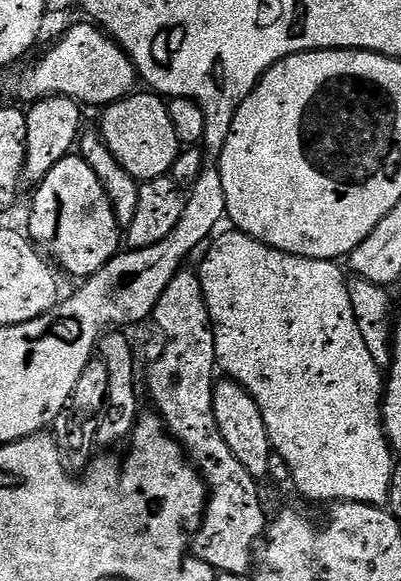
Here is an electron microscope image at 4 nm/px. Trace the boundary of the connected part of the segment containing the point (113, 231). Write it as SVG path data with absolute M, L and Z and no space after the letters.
M71 153L59 161L34 191L28 238L50 256L53 254L67 274L78 275L78 280L84 281L119 254L123 231L113 212L115 204L99 177L95 177L95 169L80 154Z

